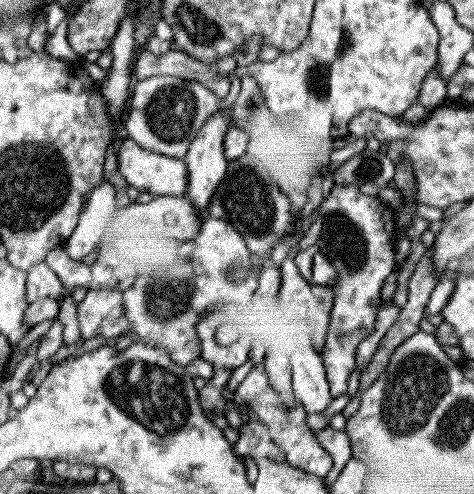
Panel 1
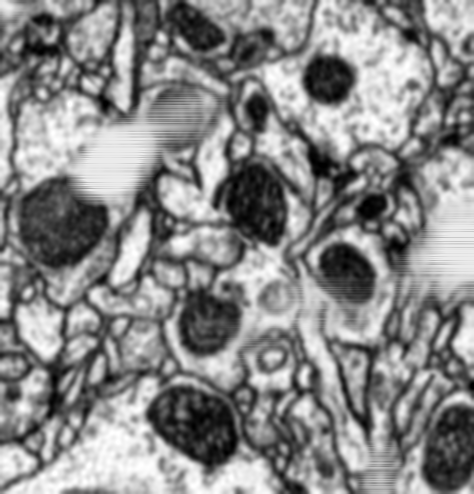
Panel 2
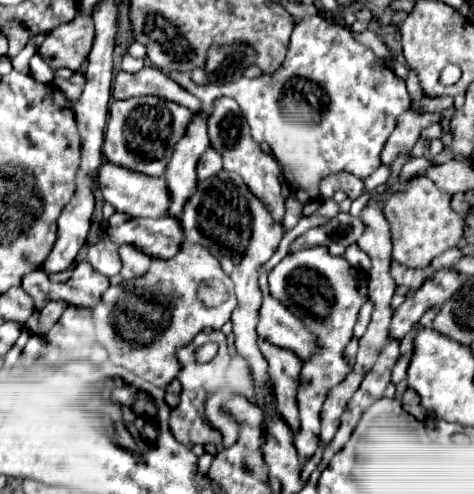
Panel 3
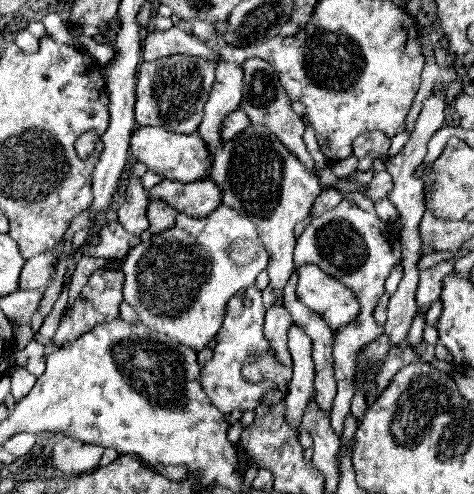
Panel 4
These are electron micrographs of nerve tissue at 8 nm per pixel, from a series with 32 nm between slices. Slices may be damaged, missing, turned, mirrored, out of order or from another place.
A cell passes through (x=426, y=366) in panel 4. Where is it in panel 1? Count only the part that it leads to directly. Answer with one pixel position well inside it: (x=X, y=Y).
(x=422, y=416)

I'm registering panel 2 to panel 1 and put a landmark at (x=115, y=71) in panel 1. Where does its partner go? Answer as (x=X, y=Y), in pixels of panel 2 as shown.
(x=116, y=79)

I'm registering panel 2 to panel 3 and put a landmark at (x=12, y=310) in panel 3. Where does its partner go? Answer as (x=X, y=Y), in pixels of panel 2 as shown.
(x=79, y=326)

